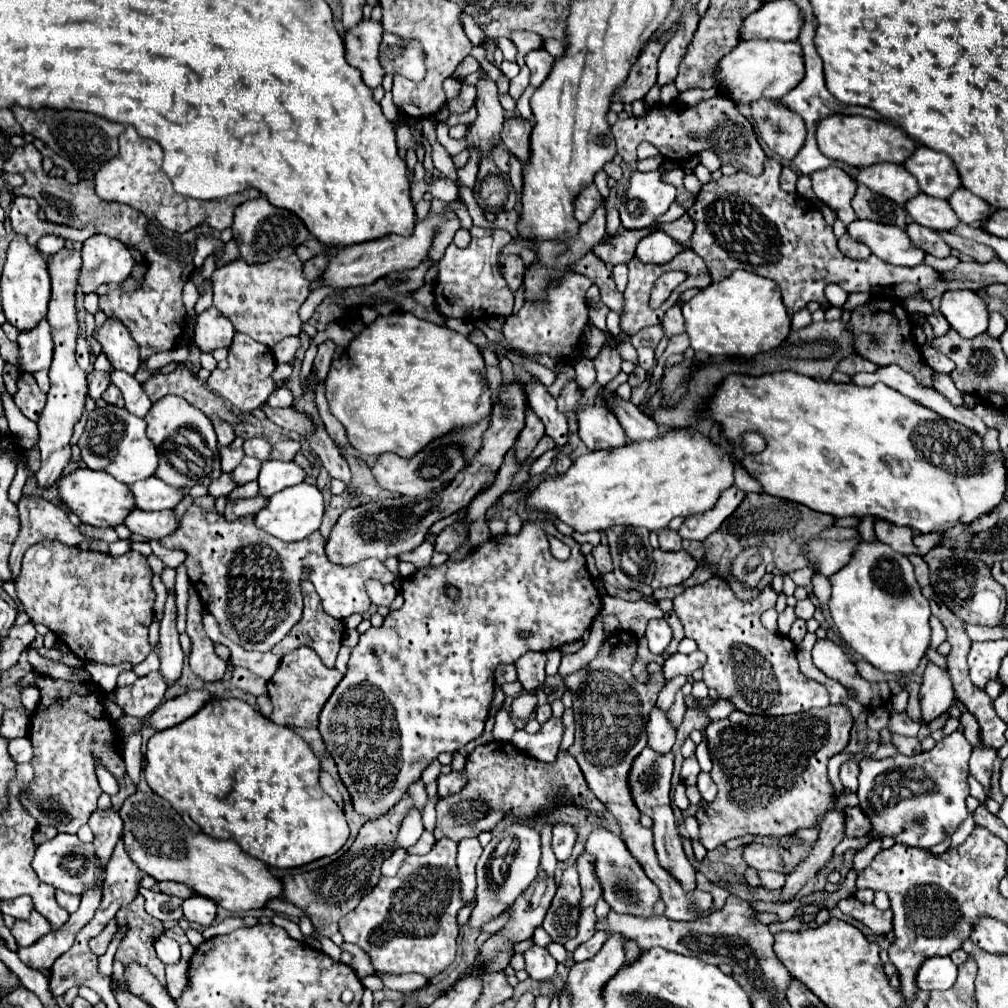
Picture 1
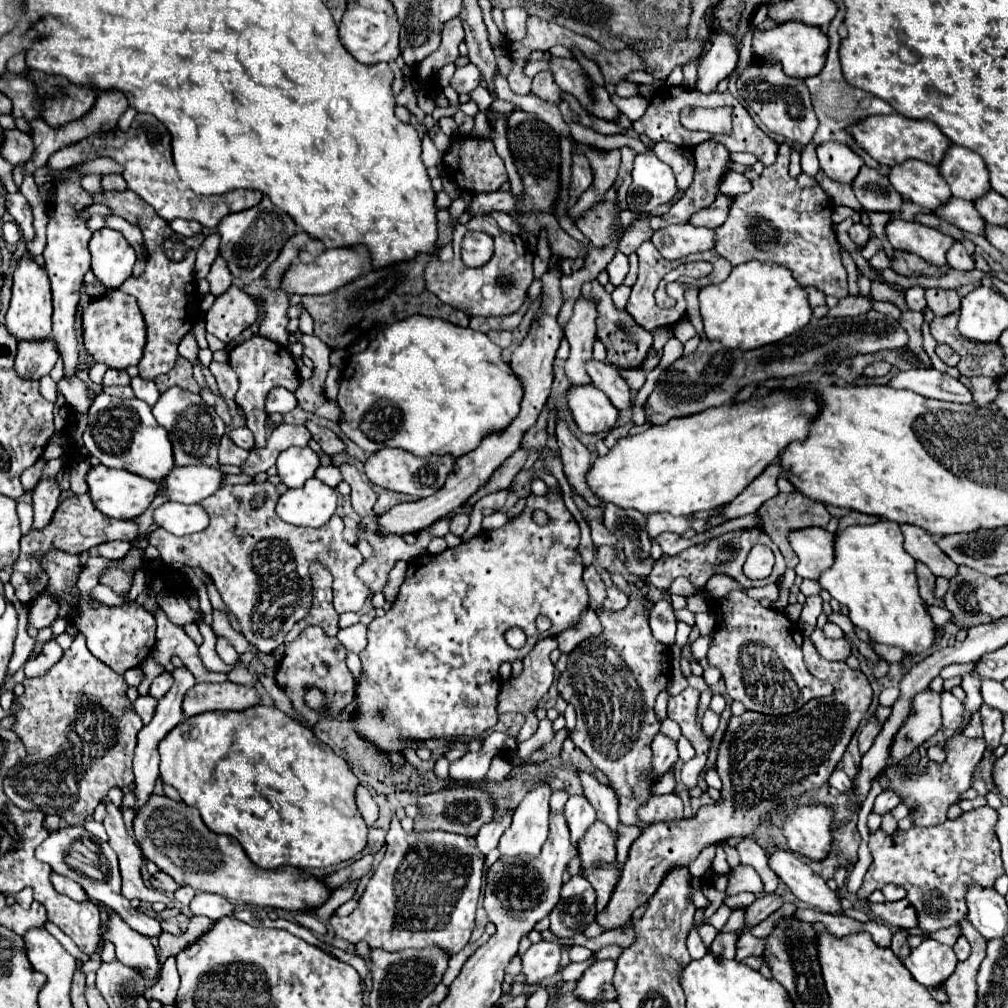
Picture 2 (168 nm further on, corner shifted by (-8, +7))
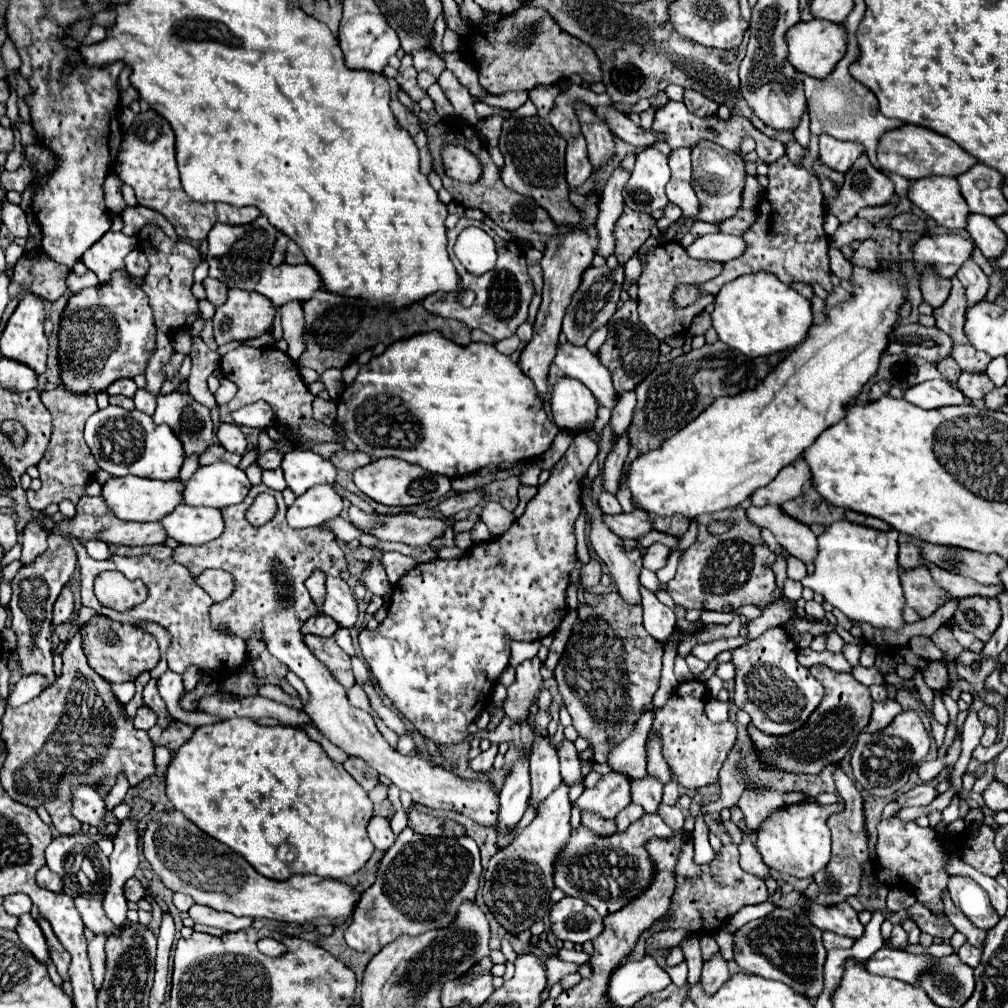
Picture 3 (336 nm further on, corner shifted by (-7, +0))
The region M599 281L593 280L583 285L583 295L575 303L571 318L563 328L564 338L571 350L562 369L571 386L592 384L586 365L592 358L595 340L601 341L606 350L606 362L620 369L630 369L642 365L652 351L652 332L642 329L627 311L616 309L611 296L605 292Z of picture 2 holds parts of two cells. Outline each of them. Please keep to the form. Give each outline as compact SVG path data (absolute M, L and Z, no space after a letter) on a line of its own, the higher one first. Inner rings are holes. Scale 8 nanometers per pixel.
M593 280L583 285L583 295L594 301L597 310L596 340L601 341L606 350L606 362L620 369L630 369L642 365L652 351L652 332L642 329L627 311L616 309L611 296L605 292L599 281Z
M579 297L575 303L571 318L563 328L564 338L569 341L571 350L562 369L571 386L592 384L586 365L592 358L593 345L596 340L597 310L594 301Z

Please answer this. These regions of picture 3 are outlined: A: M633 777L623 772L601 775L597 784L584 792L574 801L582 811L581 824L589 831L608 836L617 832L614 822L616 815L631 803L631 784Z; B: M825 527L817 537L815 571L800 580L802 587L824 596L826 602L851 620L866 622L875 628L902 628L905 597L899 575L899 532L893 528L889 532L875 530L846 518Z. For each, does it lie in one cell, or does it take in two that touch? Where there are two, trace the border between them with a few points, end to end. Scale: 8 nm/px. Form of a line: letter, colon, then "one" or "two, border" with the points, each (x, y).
A: two, border (582, 811), (594, 811), (603, 817), (613, 819)
B: one

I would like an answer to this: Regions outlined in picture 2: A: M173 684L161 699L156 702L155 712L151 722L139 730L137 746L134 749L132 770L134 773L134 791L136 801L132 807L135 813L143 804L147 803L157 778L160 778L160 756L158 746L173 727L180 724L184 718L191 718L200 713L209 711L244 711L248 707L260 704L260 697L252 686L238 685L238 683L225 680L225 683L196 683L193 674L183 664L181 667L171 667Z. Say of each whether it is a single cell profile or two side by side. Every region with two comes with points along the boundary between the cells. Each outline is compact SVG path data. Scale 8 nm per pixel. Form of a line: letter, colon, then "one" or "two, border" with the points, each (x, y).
A: two, border (196, 684), (184, 695), (181, 702), (184, 717)

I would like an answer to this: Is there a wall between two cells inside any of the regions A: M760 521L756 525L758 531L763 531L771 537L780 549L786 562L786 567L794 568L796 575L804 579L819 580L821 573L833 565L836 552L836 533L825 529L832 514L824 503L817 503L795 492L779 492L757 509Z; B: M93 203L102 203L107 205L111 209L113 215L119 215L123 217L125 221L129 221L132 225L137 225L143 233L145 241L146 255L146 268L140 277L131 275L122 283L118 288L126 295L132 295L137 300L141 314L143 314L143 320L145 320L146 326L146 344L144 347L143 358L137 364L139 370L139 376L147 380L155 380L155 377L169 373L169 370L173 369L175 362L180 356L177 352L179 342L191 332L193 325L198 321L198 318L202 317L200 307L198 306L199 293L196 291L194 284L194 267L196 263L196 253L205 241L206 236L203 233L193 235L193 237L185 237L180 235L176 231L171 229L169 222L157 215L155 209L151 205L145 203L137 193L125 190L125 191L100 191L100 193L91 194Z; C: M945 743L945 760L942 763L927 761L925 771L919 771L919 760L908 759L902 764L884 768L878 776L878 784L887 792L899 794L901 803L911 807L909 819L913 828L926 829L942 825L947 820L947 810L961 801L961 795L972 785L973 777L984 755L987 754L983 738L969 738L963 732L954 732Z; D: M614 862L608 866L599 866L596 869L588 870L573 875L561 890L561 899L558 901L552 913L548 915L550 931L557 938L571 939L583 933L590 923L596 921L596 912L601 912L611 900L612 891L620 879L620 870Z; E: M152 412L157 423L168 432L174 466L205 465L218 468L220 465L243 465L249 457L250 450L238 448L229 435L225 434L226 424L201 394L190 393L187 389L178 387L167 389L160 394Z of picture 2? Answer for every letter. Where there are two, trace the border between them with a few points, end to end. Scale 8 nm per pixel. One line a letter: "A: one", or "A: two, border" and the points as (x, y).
A: two, border (824, 528), (807, 526), (788, 535), (797, 557), (793, 567)
B: one
C: one
D: two, border (582, 872), (584, 879), (594, 890), (596, 911)
E: two, border (224, 433), (220, 437), (217, 453), (217, 461), (220, 464)

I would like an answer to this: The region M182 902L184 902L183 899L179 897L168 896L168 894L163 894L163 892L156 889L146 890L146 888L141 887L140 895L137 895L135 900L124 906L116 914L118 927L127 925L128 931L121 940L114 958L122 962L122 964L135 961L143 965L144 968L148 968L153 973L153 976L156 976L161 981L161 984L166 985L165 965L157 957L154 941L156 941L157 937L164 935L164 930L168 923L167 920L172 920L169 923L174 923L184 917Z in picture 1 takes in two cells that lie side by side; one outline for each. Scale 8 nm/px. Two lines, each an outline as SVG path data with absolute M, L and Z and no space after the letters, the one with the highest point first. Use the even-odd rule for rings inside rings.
M140 888L140 895L144 899L145 911L153 918L157 918L161 923L174 923L181 920L184 915L182 911L183 899L176 896L168 896L156 889Z
M137 895L135 900L120 909L116 919L118 927L127 925L128 931L121 940L114 958L122 964L135 961L143 965L161 981L161 984L166 985L165 965L157 957L154 947L157 937L164 935L166 924L145 911L141 895Z

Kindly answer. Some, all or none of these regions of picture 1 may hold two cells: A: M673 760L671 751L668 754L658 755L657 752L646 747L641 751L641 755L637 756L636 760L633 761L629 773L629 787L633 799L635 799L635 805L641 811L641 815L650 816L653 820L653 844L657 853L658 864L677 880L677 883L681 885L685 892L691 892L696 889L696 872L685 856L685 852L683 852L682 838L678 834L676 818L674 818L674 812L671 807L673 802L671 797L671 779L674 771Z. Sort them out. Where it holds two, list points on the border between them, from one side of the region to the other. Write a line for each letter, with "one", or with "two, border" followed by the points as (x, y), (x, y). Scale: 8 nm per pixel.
A: one

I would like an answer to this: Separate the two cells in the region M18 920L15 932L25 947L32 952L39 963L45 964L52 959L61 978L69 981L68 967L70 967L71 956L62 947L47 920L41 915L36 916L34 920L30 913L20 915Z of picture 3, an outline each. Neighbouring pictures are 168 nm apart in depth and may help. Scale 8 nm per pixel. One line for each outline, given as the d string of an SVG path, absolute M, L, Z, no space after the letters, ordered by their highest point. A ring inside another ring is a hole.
M30 913L20 915L18 920L15 932L20 937L20 941L39 960L39 963L45 964L50 959L50 954L46 937L37 920L34 920Z
M41 915L36 916L36 920L40 925L40 928L42 929L44 937L46 937L50 959L54 961L53 963L57 968L58 974L60 974L63 980L69 981L68 967L70 967L71 961L69 952L67 952L64 947L62 947L61 942L58 941L58 938L56 934L54 934L52 927L47 922L47 920L44 919L44 917L42 917Z

